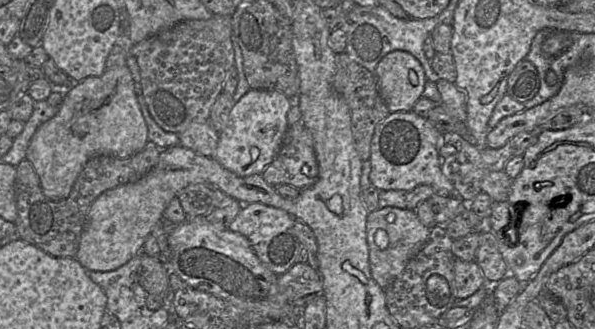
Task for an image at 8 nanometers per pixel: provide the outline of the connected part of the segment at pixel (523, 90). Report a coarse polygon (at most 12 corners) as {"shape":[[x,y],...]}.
{"shape":[[522,60],[508,77],[506,94],[525,103],[537,94],[536,67]]}

